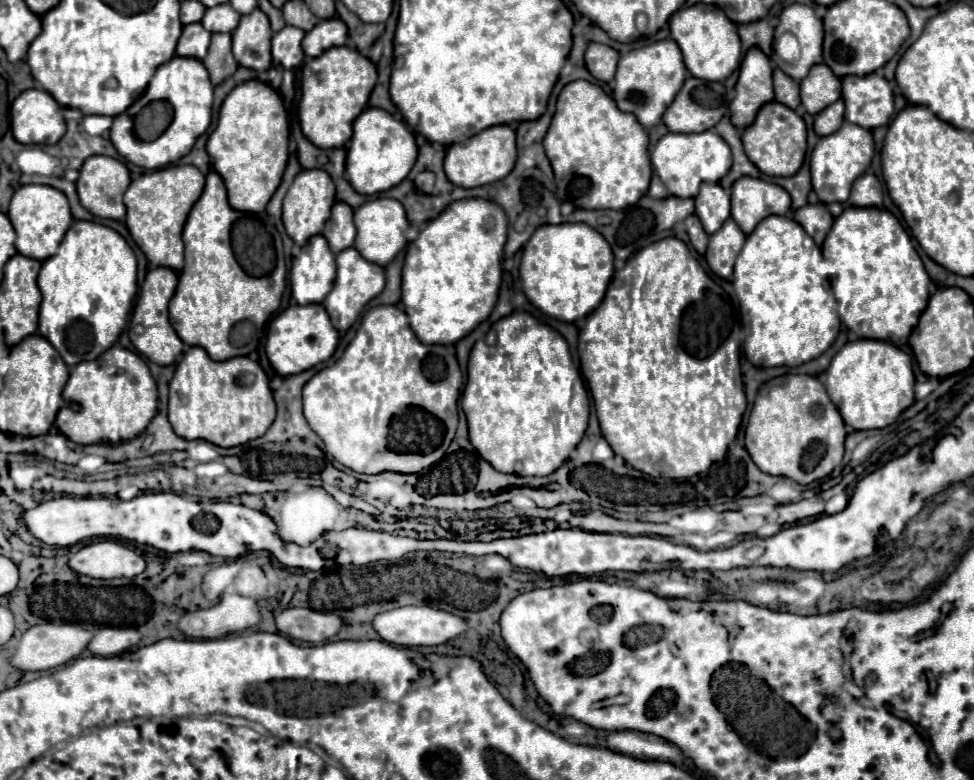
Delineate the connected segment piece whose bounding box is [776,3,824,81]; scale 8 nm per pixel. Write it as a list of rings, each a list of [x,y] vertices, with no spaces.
[[[794,3],[786,7],[780,15],[780,23],[776,27],[776,37],[792,33],[800,43],[800,59],[794,63],[782,63],[780,69],[788,73],[792,79],[800,81],[808,75],[808,69],[816,63],[822,63],[822,41],[824,41],[824,25],[822,19],[816,17],[814,9],[808,5]]]

